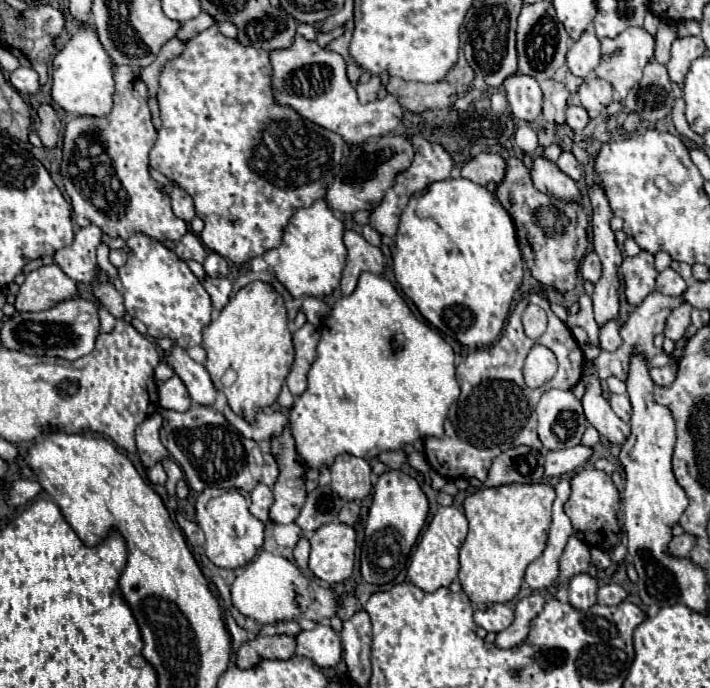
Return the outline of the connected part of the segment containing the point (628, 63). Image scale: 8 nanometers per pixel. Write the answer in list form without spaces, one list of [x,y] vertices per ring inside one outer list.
[[[627,28],[615,38],[603,38],[601,40],[601,62],[595,74],[611,82],[617,96],[623,100],[627,92],[641,80],[645,64],[653,58],[653,48],[655,48],[655,38],[645,28]]]

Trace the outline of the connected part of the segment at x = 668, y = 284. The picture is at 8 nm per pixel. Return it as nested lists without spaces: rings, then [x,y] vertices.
[[[667,268],[663,270],[659,276],[657,276],[657,290],[661,294],[667,294],[667,296],[681,296],[685,292],[687,284],[685,280],[673,270],[673,268]]]

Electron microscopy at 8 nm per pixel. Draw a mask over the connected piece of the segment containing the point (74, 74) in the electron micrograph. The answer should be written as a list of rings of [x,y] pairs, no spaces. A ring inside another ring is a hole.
[[[79,26],[77,32],[71,36],[67,46],[57,52],[53,60],[53,88],[51,98],[57,108],[73,114],[73,116],[107,116],[113,108],[113,70],[111,60],[105,54],[103,46],[97,40],[95,30],[87,26]]]

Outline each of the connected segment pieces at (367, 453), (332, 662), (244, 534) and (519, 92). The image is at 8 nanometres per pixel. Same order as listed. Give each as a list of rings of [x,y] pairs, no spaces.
[[[363,274],[357,282],[357,288],[353,294],[337,300],[337,304],[333,306],[331,314],[327,316],[323,328],[321,328],[321,340],[317,344],[317,358],[311,364],[311,370],[307,374],[307,390],[295,398],[293,408],[289,412],[289,428],[291,434],[295,438],[295,446],[297,446],[297,454],[299,458],[307,464],[307,468],[311,470],[319,470],[323,466],[331,466],[335,462],[335,458],[343,452],[371,460],[375,458],[381,450],[397,450],[403,448],[405,444],[411,444],[417,438],[427,438],[427,436],[443,436],[443,422],[445,416],[449,412],[449,406],[453,404],[453,400],[459,396],[459,382],[455,378],[455,362],[453,362],[453,348],[427,324],[419,322],[417,316],[411,312],[411,308],[405,304],[405,300],[399,296],[399,292],[395,290],[395,286],[375,274]]]
[[[315,624],[313,630],[301,630],[295,640],[295,652],[311,658],[321,668],[333,668],[341,660],[341,638],[331,626]]]
[[[205,488],[195,502],[197,524],[205,534],[205,554],[221,568],[239,568],[263,546],[263,522],[249,512],[249,500],[235,488]]]
[[[517,72],[515,76],[511,76],[511,80],[505,80],[503,90],[517,120],[531,122],[541,114],[543,94],[537,80],[531,80],[531,76],[523,76],[521,72]]]

